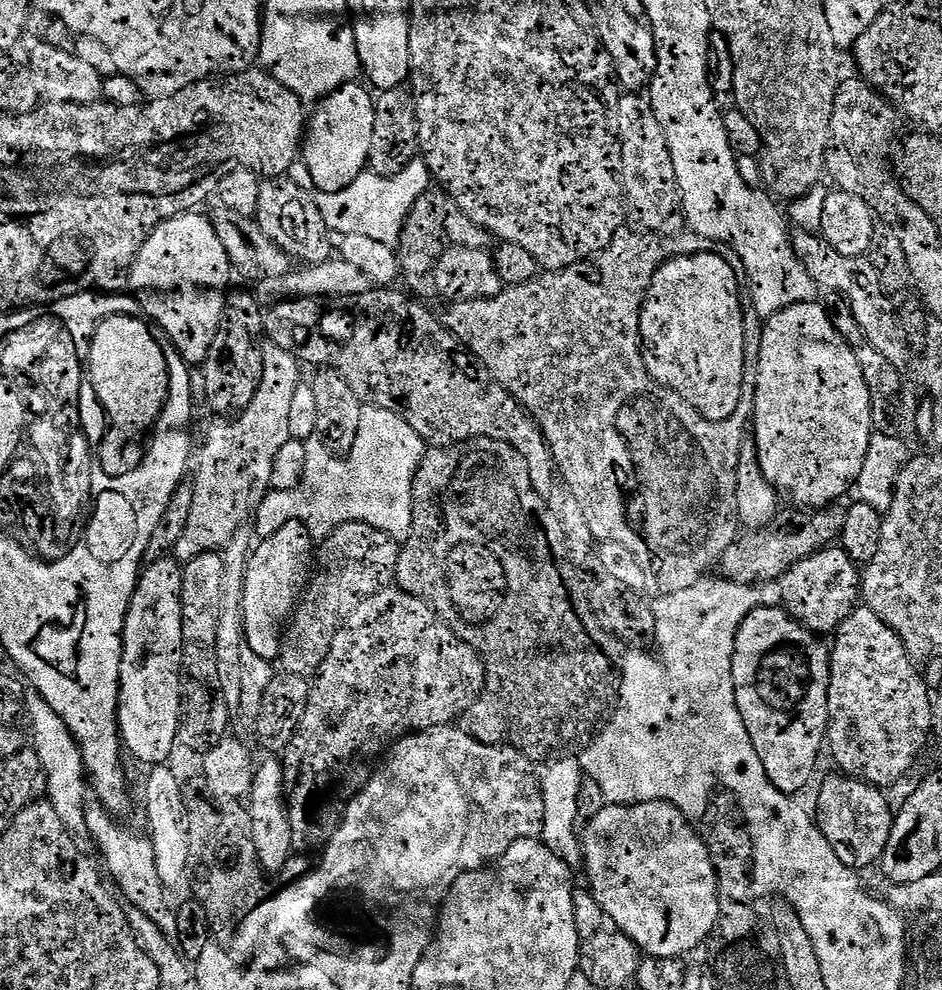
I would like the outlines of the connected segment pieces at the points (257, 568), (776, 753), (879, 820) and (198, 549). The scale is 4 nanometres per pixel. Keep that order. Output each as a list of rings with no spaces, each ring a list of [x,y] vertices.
[[[300,520],[286,522],[282,530],[263,537],[253,547],[248,558],[242,597],[242,636],[251,655],[253,652],[260,660],[279,661],[280,641],[284,638],[292,613],[309,587],[308,575],[311,572],[313,575],[314,537]]]
[[[761,606],[752,611],[742,622],[742,626],[736,635],[734,646],[734,658],[732,659],[732,673],[734,674],[734,698],[740,697],[740,684],[752,684],[752,692],[744,696],[744,700],[738,702],[738,714],[742,714],[742,722],[746,726],[746,734],[750,734],[750,742],[754,742],[754,750],[758,750],[758,758],[762,758],[762,766],[766,766],[766,774],[778,790],[789,794],[800,794],[804,787],[812,780],[812,771],[820,760],[820,751],[825,751],[826,737],[828,734],[828,687],[830,686],[830,670],[832,661],[830,659],[830,648],[827,643],[823,644],[821,637],[808,628],[804,628],[797,620],[792,619],[783,607],[767,608]]]
[[[835,774],[820,788],[820,797],[816,800],[815,815],[826,842],[834,846],[834,854],[848,868],[863,870],[871,866],[879,865],[882,854],[886,850],[886,842],[890,842],[890,830],[894,819],[894,808],[888,805],[888,800],[883,791],[875,784],[868,784],[865,780],[855,779],[847,774]]]
[[[271,342],[264,344],[262,354],[262,382],[243,412],[235,417],[233,424],[225,426],[221,432],[212,432],[204,449],[200,452],[200,465],[195,465],[194,476],[196,480],[192,484],[194,490],[194,506],[190,506],[190,522],[186,522],[186,530],[182,530],[182,538],[178,538],[175,555],[185,561],[193,560],[201,556],[203,552],[214,552],[223,549],[224,545],[234,538],[239,528],[245,527],[244,520],[255,513],[257,506],[264,501],[272,488],[272,475],[274,474],[274,458],[282,446],[292,439],[290,434],[290,405],[294,399],[294,390],[302,383],[300,376],[301,361],[295,355],[282,346]]]

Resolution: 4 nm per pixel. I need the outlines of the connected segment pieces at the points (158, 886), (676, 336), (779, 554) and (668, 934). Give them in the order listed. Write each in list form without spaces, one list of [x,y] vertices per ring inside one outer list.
[[[95,806],[96,808],[89,807],[84,813],[84,824],[86,827],[87,835],[92,835],[92,840],[96,843],[96,848],[101,852],[102,858],[106,864],[104,865],[105,871],[110,872],[113,880],[116,882],[115,887],[121,894],[121,897],[133,908],[142,911],[160,930],[168,940],[175,941],[178,934],[178,922],[176,911],[173,905],[170,906],[168,902],[167,887],[161,882],[158,875],[158,866],[154,858],[154,848],[151,839],[147,835],[139,836],[136,832],[131,832],[128,828],[123,828],[120,825],[119,819],[113,818],[103,806]]]
[[[696,252],[693,256],[676,256],[673,260],[665,259],[660,267],[656,269],[652,285],[648,288],[648,296],[640,308],[642,351],[656,381],[659,384],[666,385],[670,390],[674,390],[674,394],[686,398],[686,402],[690,402],[690,406],[694,406],[694,410],[698,410],[698,414],[702,414],[708,420],[723,420],[725,422],[733,419],[731,416],[739,410],[740,403],[744,400],[744,367],[748,364],[748,344],[744,341],[744,304],[740,301],[742,280],[738,272],[738,277],[736,277],[736,272],[732,269],[733,261],[729,260],[724,256],[719,256],[716,252]]]
[[[843,503],[829,504],[827,508],[801,510],[792,506],[777,512],[764,528],[748,530],[737,536],[718,561],[719,575],[739,584],[764,586],[767,580],[779,581],[798,562],[813,556],[822,549],[835,545],[841,539],[848,509]]]
[[[655,800],[649,804],[614,804],[606,806],[599,814],[598,818],[587,821],[586,827],[582,832],[582,868],[588,871],[587,887],[598,898],[598,906],[602,906],[605,917],[612,920],[619,931],[624,932],[630,937],[644,956],[657,956],[658,958],[684,958],[687,952],[692,952],[708,935],[717,931],[720,922],[720,906],[722,903],[722,893],[716,887],[716,871],[708,857],[708,848],[704,844],[704,837],[699,831],[692,828],[687,816],[683,816],[672,804],[665,804]]]

